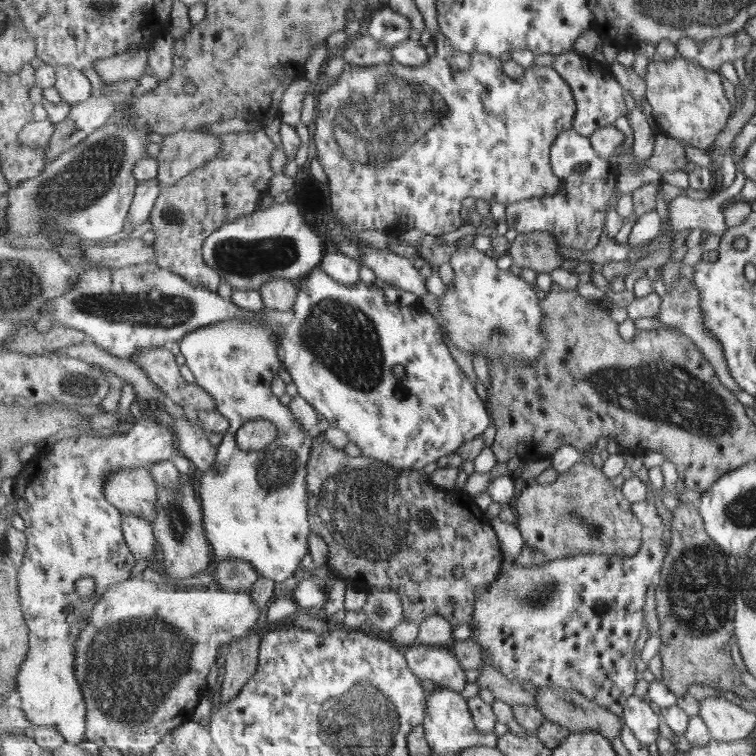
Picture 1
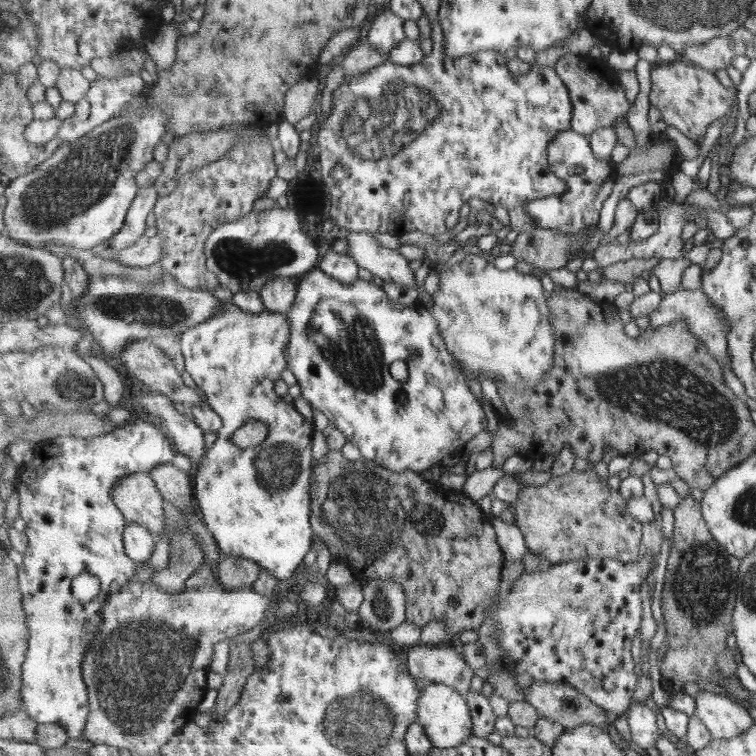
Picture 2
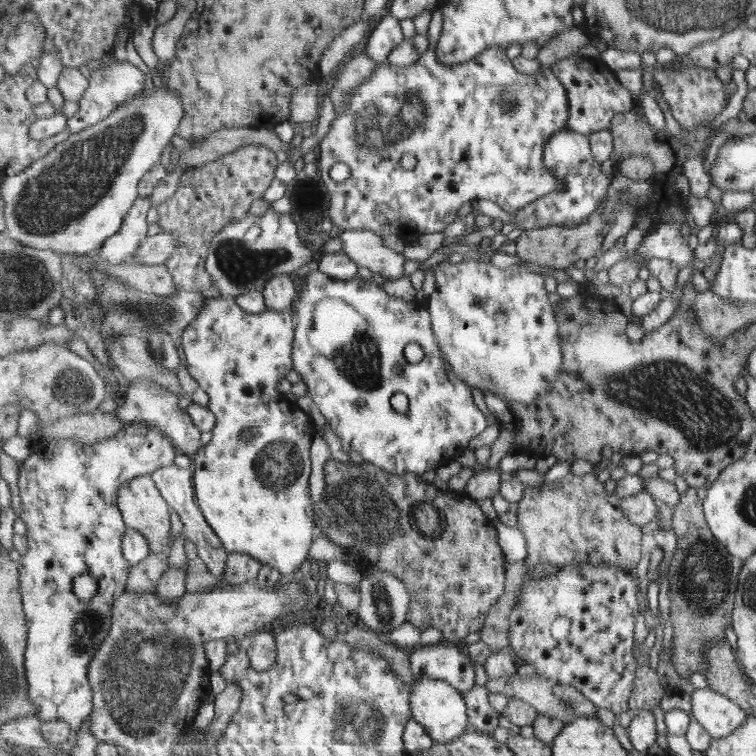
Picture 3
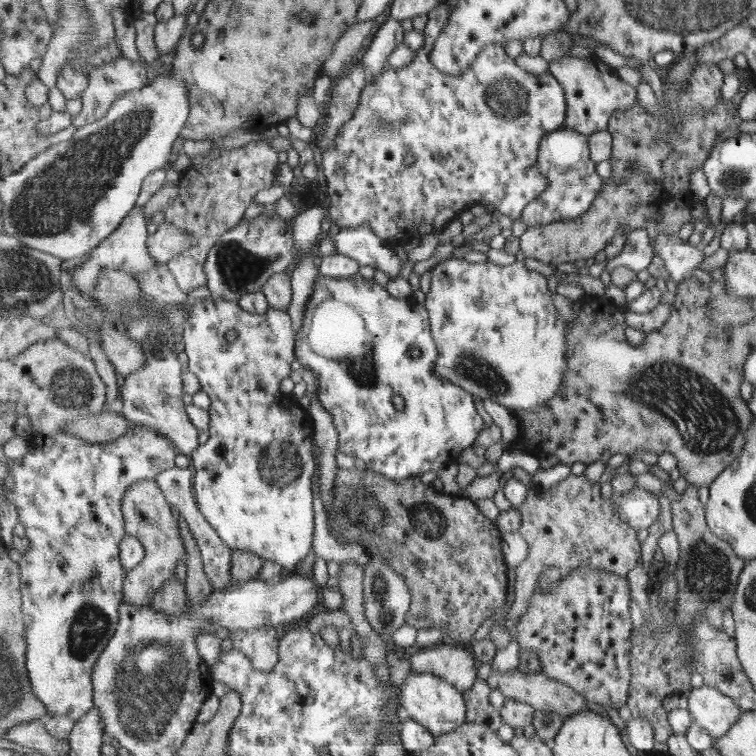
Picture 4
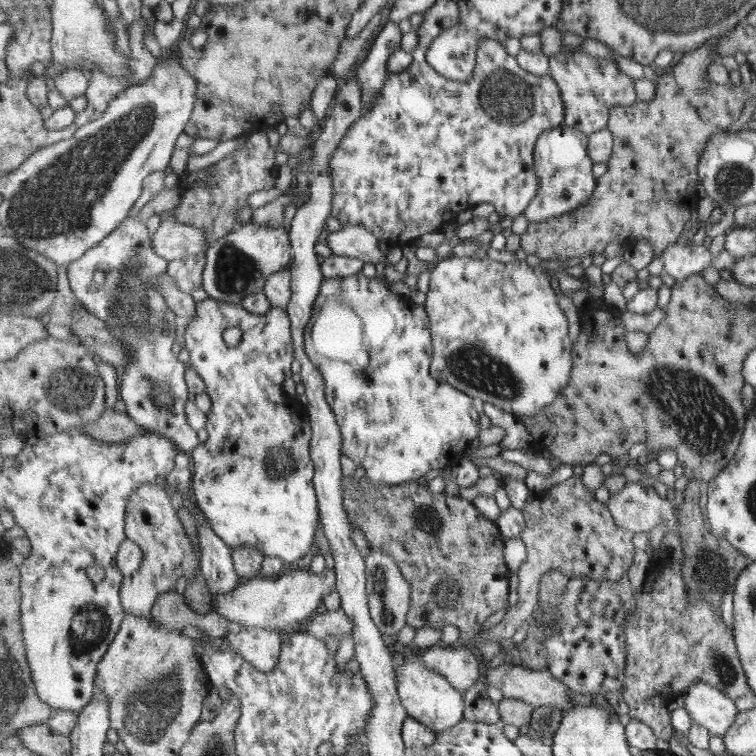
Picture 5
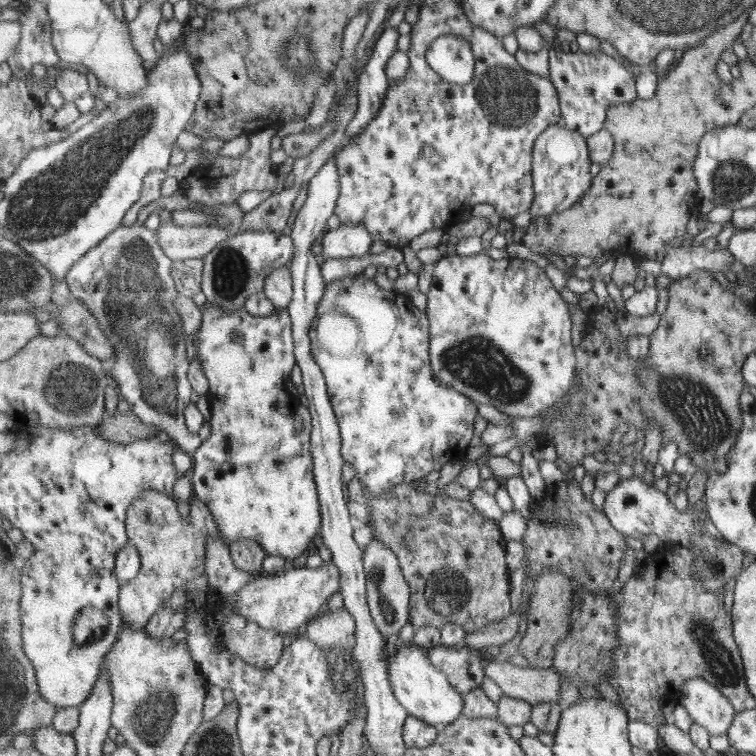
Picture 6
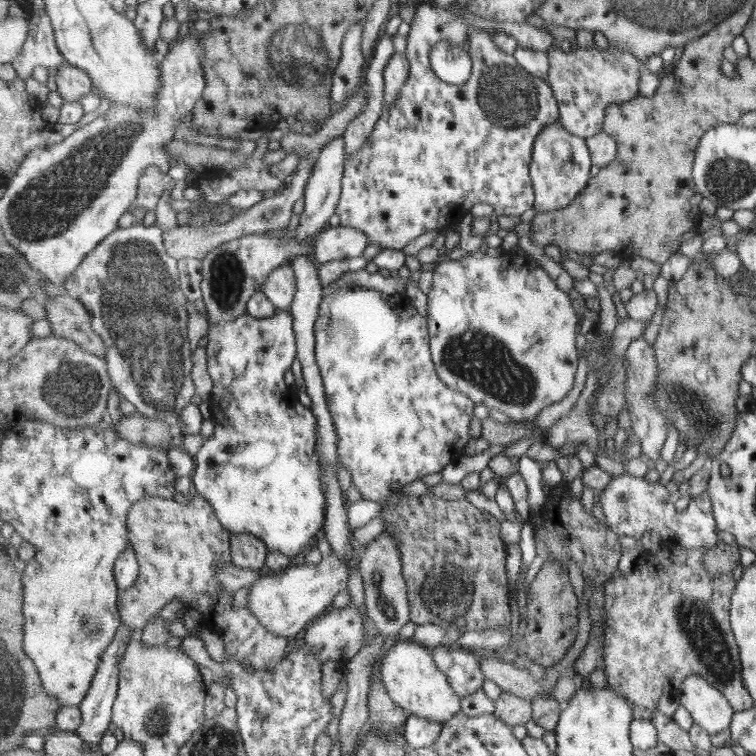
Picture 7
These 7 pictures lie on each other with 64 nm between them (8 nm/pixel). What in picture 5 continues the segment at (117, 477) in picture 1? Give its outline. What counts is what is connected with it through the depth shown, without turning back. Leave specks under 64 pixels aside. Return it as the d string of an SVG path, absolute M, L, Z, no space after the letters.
M144 484L131 495L126 517L126 534L143 549L144 559L133 576L125 577L120 588L120 599L126 613L151 617L159 597L174 590L181 576L186 578L187 584L198 576L202 553L188 535L178 510L173 508L169 492L156 484Z

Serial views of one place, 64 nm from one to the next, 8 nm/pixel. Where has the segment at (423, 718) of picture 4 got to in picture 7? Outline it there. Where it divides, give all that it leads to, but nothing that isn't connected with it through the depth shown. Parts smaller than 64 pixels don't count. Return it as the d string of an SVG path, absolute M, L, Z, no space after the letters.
M399 640L386 652L382 659L378 659L380 676L382 676L387 693L395 703L409 714L441 722L446 725L457 714L462 713L463 703L451 684L448 675L437 666L433 650L420 645L414 640Z

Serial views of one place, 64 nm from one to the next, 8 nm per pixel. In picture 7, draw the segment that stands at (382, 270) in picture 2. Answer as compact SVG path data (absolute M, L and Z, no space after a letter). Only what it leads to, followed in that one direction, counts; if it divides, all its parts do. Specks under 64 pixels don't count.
M338 225L324 230L313 238L313 258L320 264L333 260L363 257L369 237L363 231Z

